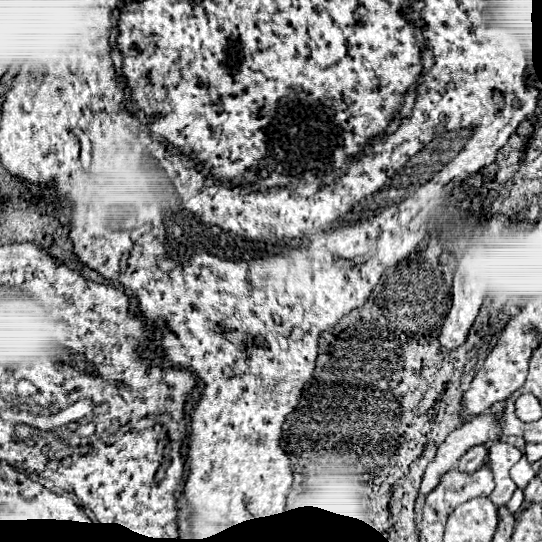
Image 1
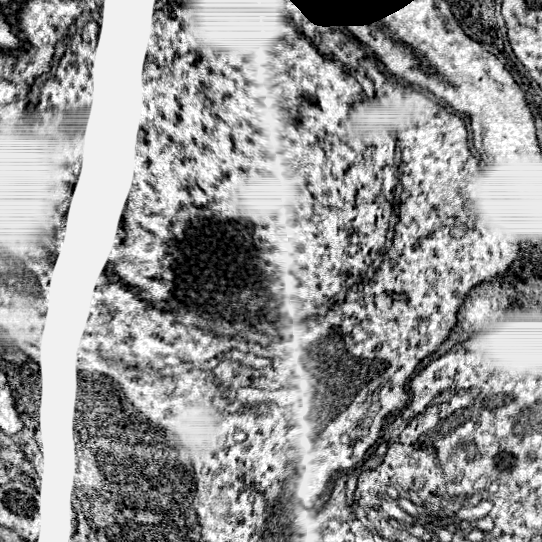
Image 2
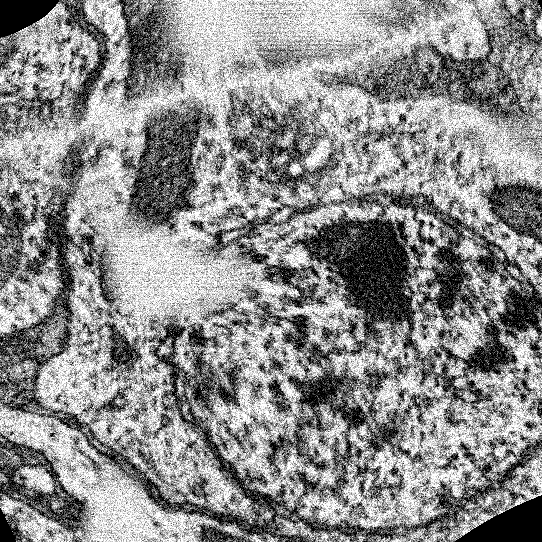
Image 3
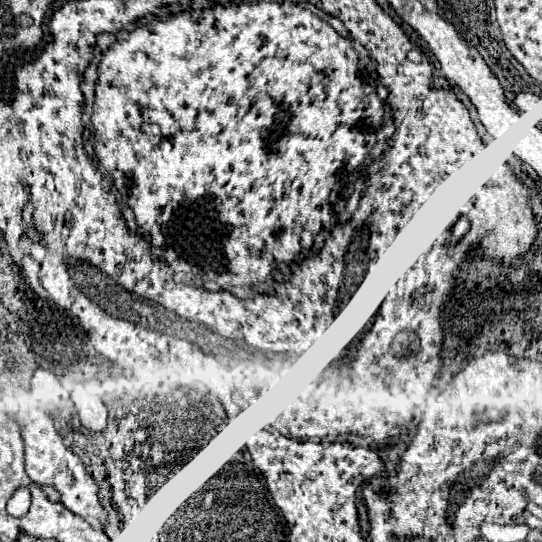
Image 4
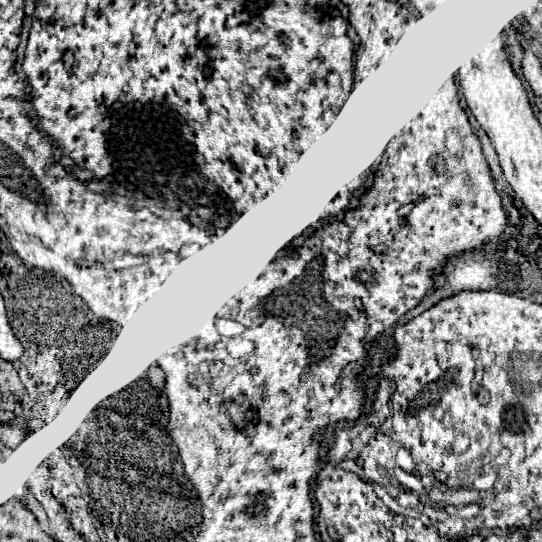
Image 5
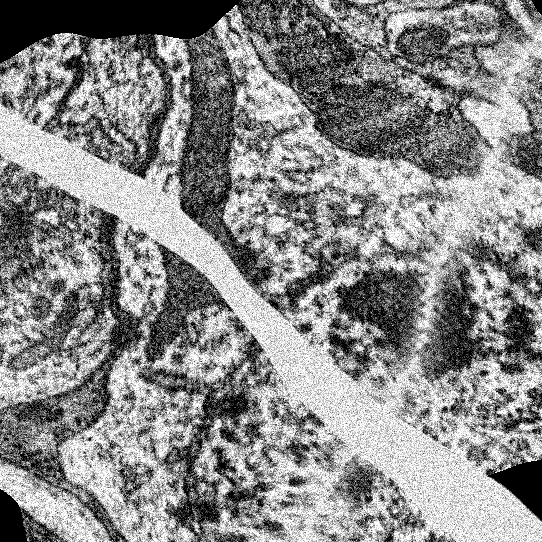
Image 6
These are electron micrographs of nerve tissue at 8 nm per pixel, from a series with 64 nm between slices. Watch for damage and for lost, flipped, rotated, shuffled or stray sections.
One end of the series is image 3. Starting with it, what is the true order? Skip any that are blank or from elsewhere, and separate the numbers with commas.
3, 6, 2, 5, 1, 4

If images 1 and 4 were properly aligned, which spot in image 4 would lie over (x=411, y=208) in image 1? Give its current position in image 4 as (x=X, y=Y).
(x=103, y=322)

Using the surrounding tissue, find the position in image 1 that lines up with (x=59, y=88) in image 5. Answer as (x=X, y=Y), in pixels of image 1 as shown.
(x=391, y=83)

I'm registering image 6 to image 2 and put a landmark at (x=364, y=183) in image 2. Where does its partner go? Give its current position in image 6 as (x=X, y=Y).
(x=248, y=519)

